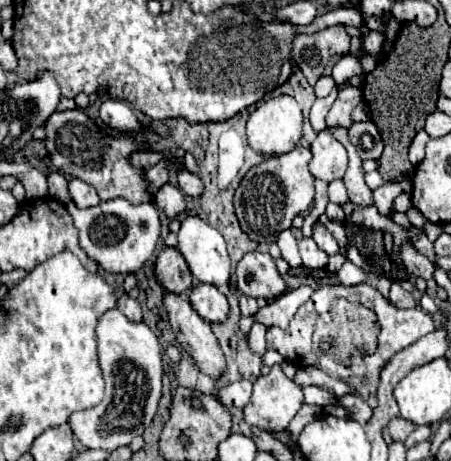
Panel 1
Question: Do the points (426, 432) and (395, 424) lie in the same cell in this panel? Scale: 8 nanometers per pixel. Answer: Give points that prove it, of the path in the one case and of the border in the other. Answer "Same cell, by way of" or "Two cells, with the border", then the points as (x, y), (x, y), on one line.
Two cells, with the border (406, 443), (407, 438), (410, 436), (410, 433), (413, 433), (416, 430), (417, 426)

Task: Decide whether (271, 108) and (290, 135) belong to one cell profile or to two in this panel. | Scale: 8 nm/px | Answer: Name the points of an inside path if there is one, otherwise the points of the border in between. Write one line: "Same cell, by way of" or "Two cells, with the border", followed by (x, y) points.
Same cell, by way of (283, 121)

